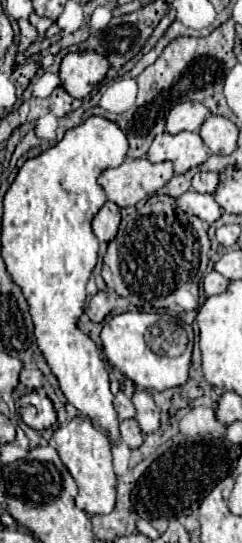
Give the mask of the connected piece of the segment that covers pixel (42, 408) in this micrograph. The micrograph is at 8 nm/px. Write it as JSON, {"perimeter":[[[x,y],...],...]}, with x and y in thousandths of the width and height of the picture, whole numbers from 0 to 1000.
{"perimeter":[[[157,722],[99,726],[74,737],[74,755],[99,781],[140,788],[149,796],[182,796],[231,781],[231,755],[198,737],[198,729],[182,726],[157,726]]]}

